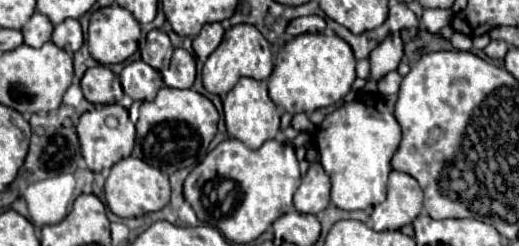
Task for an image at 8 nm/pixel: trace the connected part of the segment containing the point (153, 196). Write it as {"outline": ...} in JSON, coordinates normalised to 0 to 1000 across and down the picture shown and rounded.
{"outline":[[[243,638],[212,687],[200,776],[204,776],[204,817],[212,858],[227,882],[266,882],[289,858],[304,858],[328,817],[324,720],[262,638]]]}

